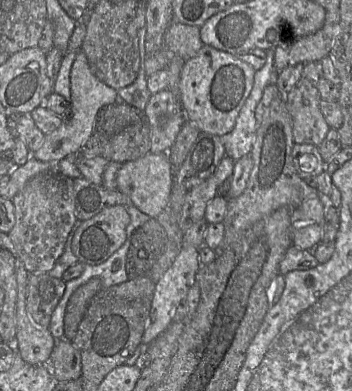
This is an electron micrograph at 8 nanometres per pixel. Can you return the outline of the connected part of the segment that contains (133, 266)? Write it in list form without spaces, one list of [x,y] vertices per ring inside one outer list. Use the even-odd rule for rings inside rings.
[[[129,203],[126,206],[130,215],[130,223],[126,227],[126,241],[113,253],[105,262],[98,265],[85,265],[81,275],[71,281],[66,282],[64,295],[56,306],[50,321],[49,330],[52,336],[57,340],[65,338],[64,334],[64,317],[68,301],[73,292],[81,285],[87,283],[92,278],[99,278],[103,288],[118,285],[142,276],[150,276],[150,270],[154,263],[163,253],[167,243],[167,235],[165,229],[156,218],[140,211],[134,204]]]

